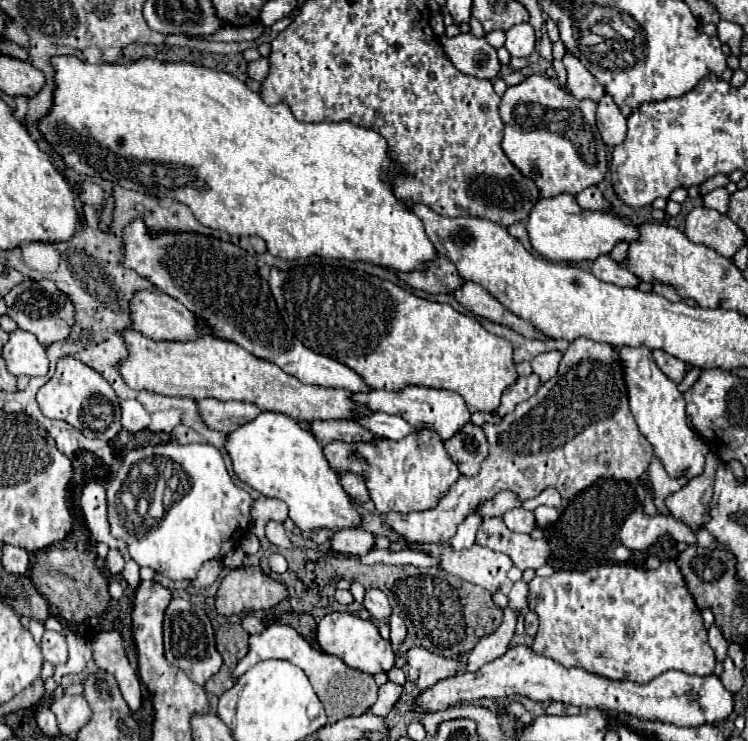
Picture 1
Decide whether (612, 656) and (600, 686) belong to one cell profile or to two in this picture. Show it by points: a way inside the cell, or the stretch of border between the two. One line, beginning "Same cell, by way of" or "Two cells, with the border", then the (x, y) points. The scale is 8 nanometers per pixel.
Two cells, with the border (553, 659), (567, 668), (577, 667), (588, 671), (588, 673), (601, 675), (608, 679), (626, 680), (636, 683), (647, 683), (664, 673)

